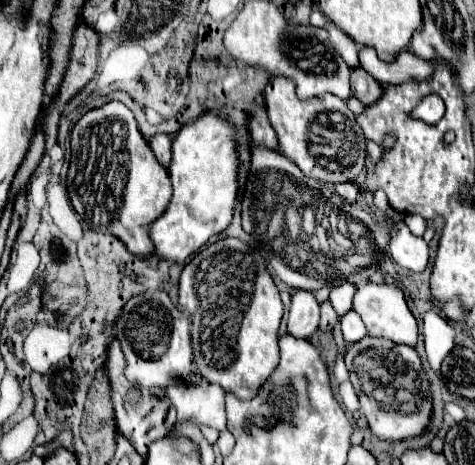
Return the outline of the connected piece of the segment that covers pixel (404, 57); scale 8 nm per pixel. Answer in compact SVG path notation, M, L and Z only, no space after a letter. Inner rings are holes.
M360 46L358 50L360 66L380 84L402 84L402 82L422 82L432 74L434 64L414 56L404 50L394 58L394 62L384 62L376 56L372 46Z

